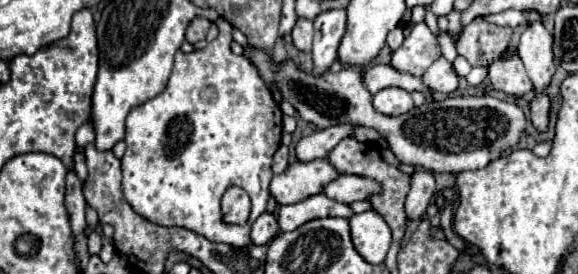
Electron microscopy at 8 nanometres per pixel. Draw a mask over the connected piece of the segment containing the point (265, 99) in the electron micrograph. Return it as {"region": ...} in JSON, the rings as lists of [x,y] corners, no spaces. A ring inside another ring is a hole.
{"region":[[[219,18],[219,36],[209,42],[203,50],[191,54],[177,52],[175,66],[167,88],[155,98],[133,108],[127,116],[125,134],[125,156],[123,166],[123,188],[125,198],[141,216],[161,226],[183,226],[213,242],[225,242],[235,248],[245,248],[251,244],[251,224],[265,212],[269,198],[269,182],[273,178],[271,158],[281,144],[281,108],[275,102],[271,90],[265,86],[253,64],[245,56],[231,52],[231,30],[233,26]],[[229,186],[243,188],[251,202],[253,212],[245,226],[229,226],[221,222],[221,196]]]}

